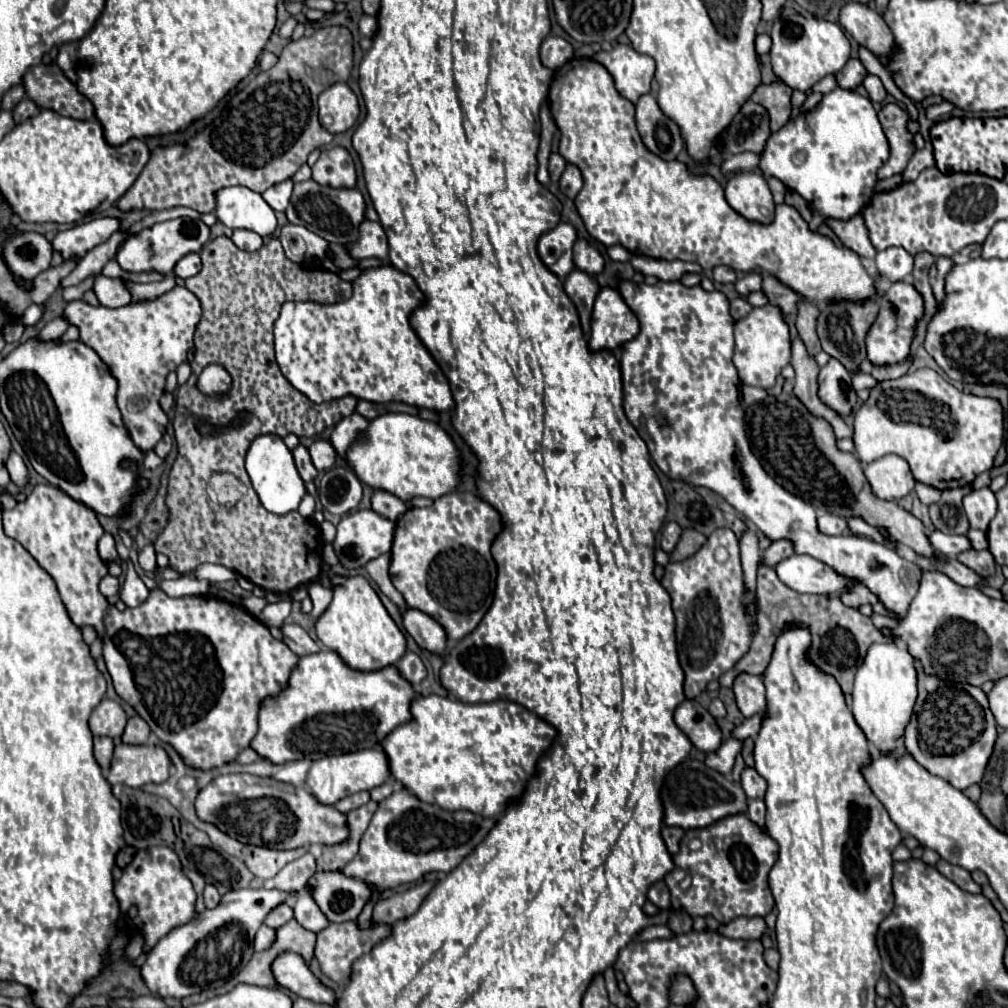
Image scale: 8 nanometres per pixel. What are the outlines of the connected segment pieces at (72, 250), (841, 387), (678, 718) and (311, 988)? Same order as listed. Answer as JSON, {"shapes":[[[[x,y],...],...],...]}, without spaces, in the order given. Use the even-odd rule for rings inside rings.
{"shapes":[[[[95,217],[91,221],[83,221],[69,229],[59,231],[51,239],[51,245],[53,245],[53,251],[61,253],[65,263],[79,261],[91,249],[105,243],[119,227],[121,227],[121,221],[117,217]]],[[[831,359],[819,371],[819,399],[841,417],[849,417],[857,407],[857,391],[851,385],[851,373]]],[[[685,699],[675,709],[675,723],[703,753],[715,751],[721,745],[721,731],[715,719],[693,699]]],[[[283,953],[273,961],[273,975],[275,981],[299,997],[311,999],[315,1003],[325,1003],[335,1007],[337,1005],[337,995],[329,987],[325,987],[305,965],[303,957],[297,953]]]]}

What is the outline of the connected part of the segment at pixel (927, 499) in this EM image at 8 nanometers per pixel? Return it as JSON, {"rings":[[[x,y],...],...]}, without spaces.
{"rings":[[[917,483],[915,493],[921,499],[921,503],[925,503],[925,505],[933,505],[933,503],[937,503],[941,499],[941,491],[931,487],[931,485],[925,485],[925,483]]]}

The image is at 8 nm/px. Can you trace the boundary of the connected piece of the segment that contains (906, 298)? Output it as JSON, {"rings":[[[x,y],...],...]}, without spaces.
{"rings":[[[905,281],[891,283],[891,287],[885,291],[881,297],[881,309],[877,313],[877,319],[873,321],[867,337],[865,337],[865,349],[867,349],[867,359],[873,365],[893,365],[909,355],[909,347],[915,339],[915,325],[923,317],[925,305],[921,293]]]}

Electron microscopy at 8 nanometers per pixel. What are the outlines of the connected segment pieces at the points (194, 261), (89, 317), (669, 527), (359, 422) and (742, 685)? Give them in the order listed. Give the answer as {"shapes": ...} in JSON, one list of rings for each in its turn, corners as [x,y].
{"shapes":[[[[189,253],[189,255],[185,255],[183,259],[177,261],[173,273],[175,273],[175,277],[189,279],[189,277],[197,275],[199,269],[201,269],[201,259],[199,259],[199,255],[197,255],[197,253]]],[[[173,287],[155,301],[129,303],[119,309],[91,307],[77,299],[67,303],[63,317],[69,325],[79,329],[79,341],[97,351],[115,377],[117,407],[135,447],[143,453],[151,451],[163,437],[169,423],[167,415],[159,407],[159,399],[165,391],[165,379],[187,359],[187,351],[193,347],[193,329],[201,317],[197,297],[185,287]]],[[[671,521],[671,523],[665,525],[663,537],[661,537],[661,549],[663,549],[665,553],[671,553],[671,551],[675,549],[675,545],[677,545],[677,541],[679,541],[679,537],[681,537],[681,531],[683,531],[683,529],[681,529],[675,521]]],[[[353,413],[353,415],[345,417],[345,421],[335,425],[335,429],[331,433],[331,443],[341,457],[347,457],[349,447],[359,439],[359,435],[367,429],[367,425],[369,425],[369,421],[365,417],[361,417],[359,413]]],[[[739,673],[733,681],[733,693],[737,707],[745,717],[765,711],[765,685],[761,685],[759,677]]]]}

